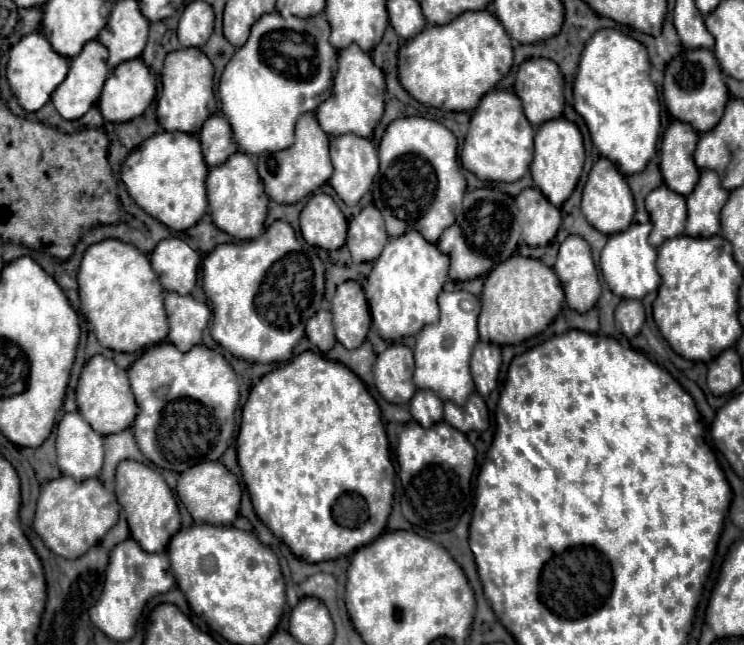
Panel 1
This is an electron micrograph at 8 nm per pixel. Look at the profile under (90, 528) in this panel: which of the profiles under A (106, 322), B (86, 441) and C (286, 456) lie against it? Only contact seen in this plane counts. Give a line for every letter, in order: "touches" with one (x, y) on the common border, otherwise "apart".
A: apart
B: touches (80, 479)
C: apart

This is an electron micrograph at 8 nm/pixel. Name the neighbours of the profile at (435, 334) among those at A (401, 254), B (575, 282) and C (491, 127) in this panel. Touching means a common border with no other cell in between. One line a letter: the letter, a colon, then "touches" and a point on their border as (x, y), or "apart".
A: touches (439, 313)
B: apart
C: apart

